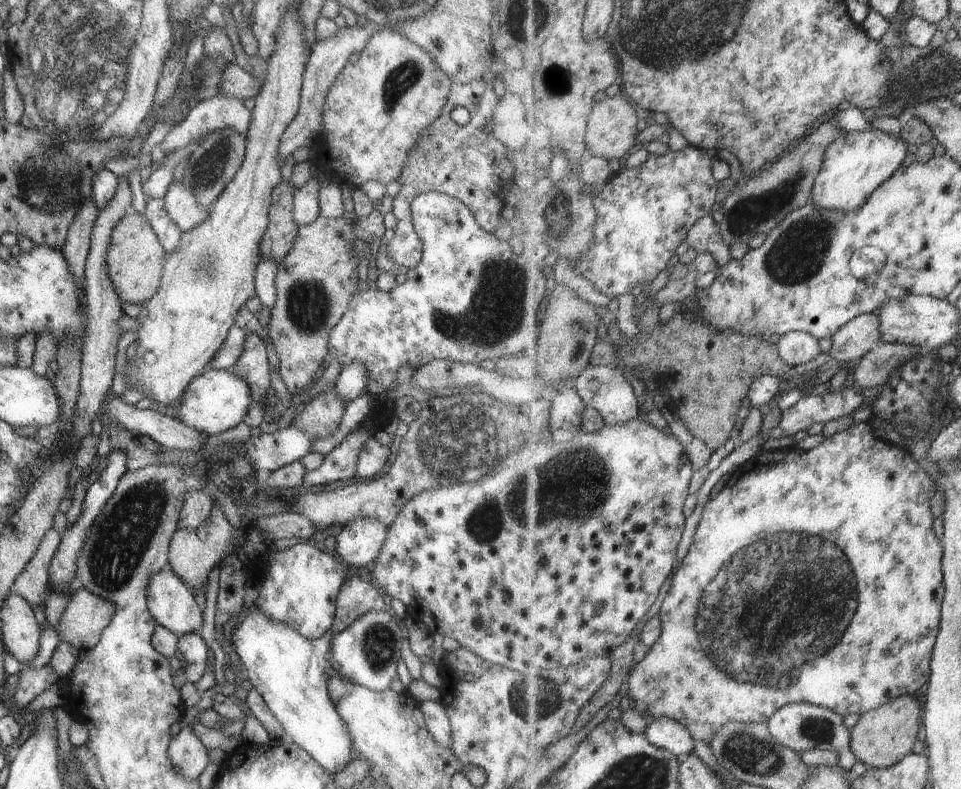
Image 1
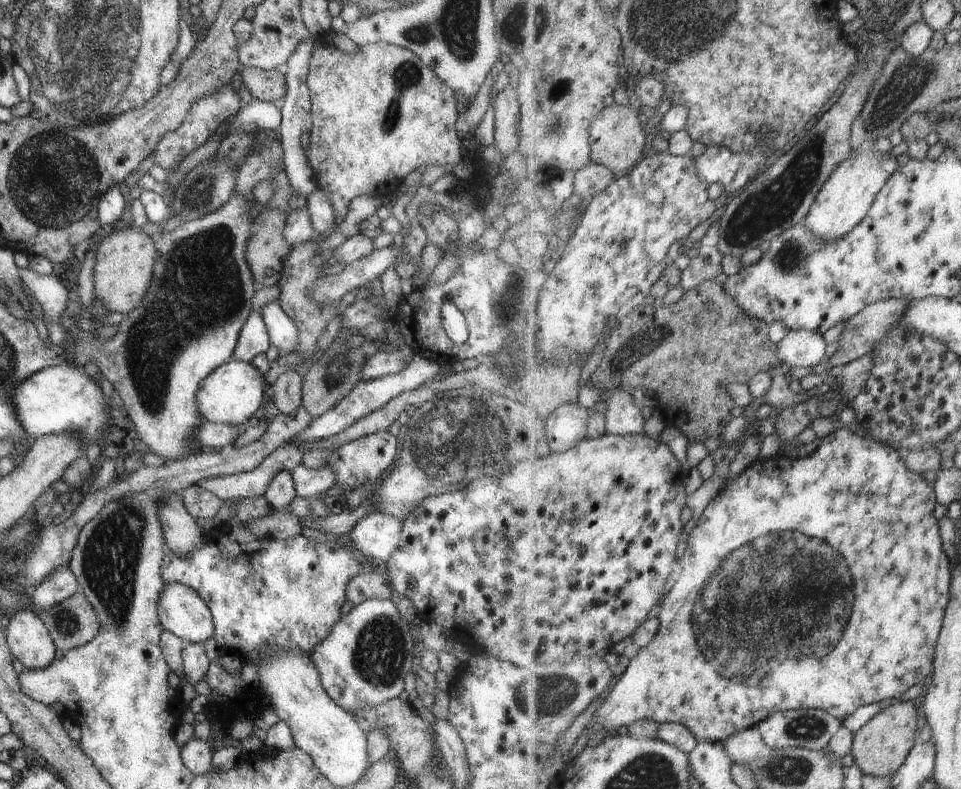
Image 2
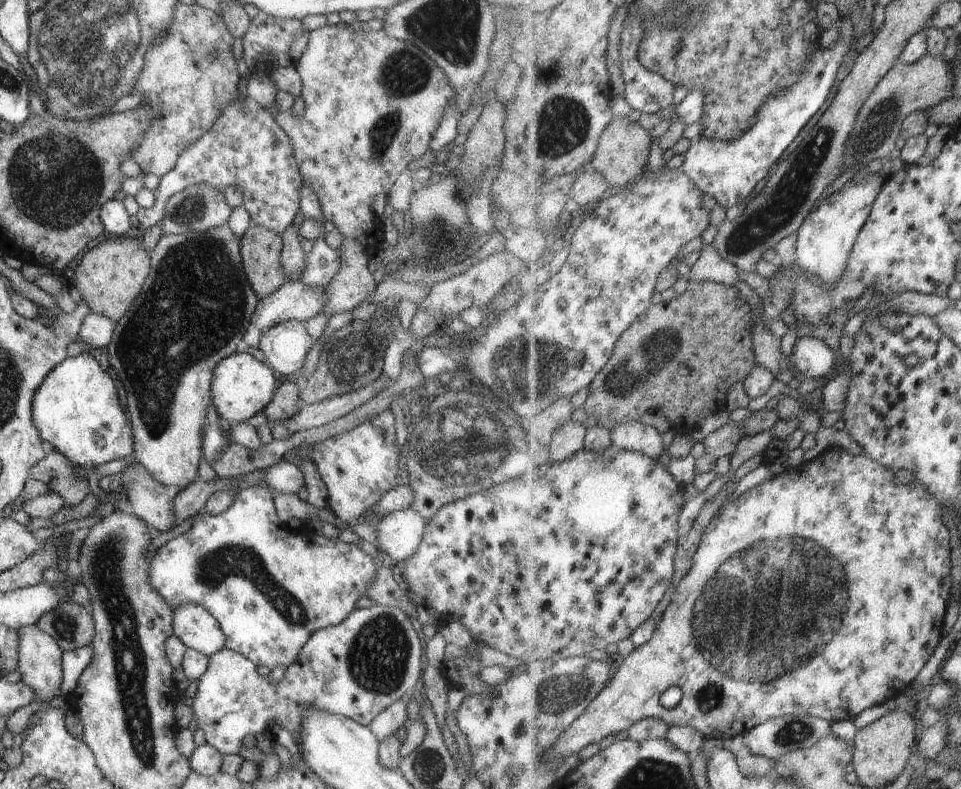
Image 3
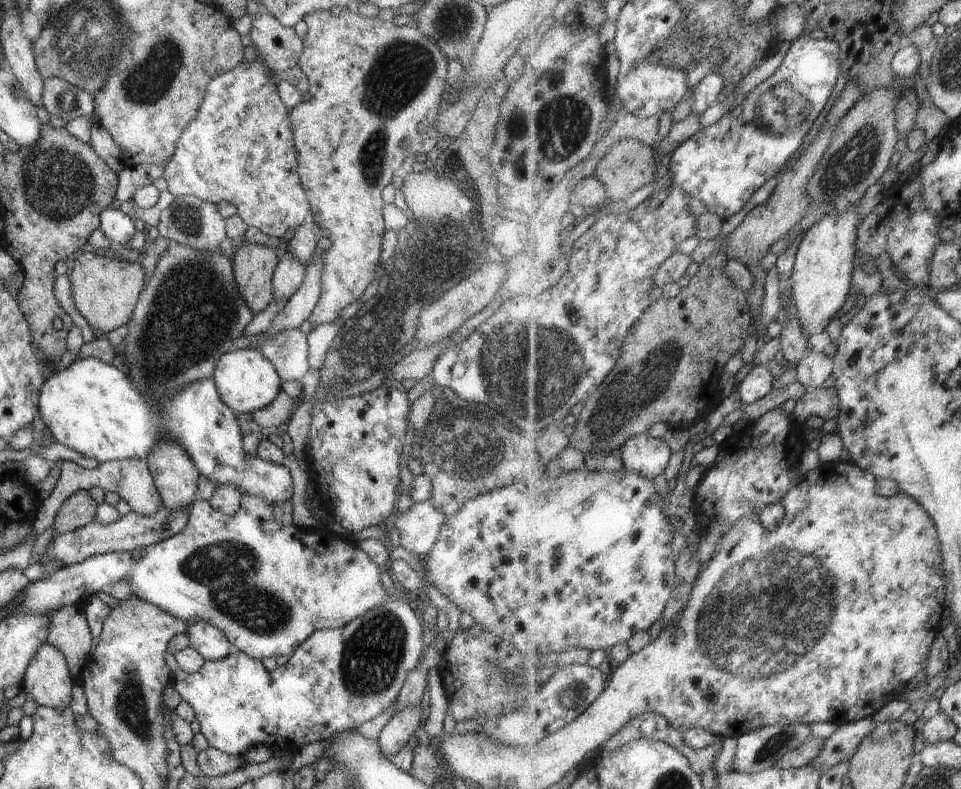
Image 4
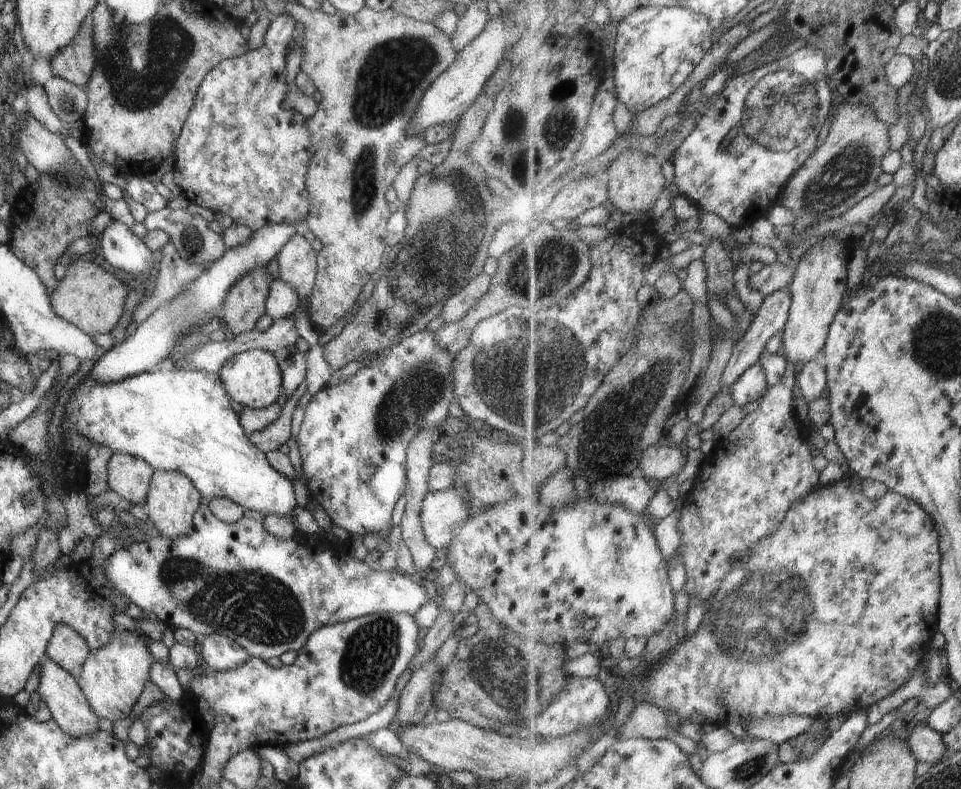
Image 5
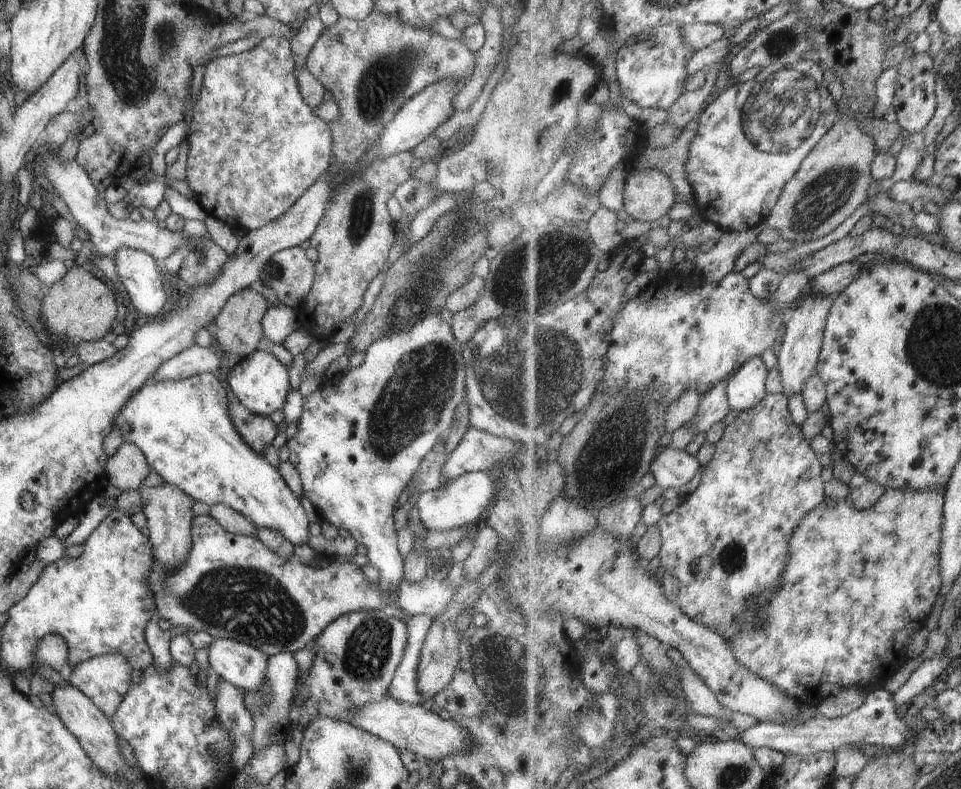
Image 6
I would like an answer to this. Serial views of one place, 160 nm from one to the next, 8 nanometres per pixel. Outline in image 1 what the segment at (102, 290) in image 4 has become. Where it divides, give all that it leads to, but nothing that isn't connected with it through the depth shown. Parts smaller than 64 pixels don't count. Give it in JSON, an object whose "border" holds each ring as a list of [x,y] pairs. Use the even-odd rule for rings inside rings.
{"border":[[[139,213],[123,215],[113,227],[106,252],[107,272],[117,296],[134,305],[149,300],[157,292],[165,257],[149,221]]]}

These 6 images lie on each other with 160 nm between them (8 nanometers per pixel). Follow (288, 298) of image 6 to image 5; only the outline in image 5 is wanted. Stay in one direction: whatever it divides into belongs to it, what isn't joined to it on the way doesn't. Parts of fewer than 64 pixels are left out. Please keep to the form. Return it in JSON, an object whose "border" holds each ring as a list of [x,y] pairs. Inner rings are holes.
{"border":[[[302,232],[293,234],[277,254],[279,280],[289,284],[298,298],[308,298],[316,274],[316,252]]]}

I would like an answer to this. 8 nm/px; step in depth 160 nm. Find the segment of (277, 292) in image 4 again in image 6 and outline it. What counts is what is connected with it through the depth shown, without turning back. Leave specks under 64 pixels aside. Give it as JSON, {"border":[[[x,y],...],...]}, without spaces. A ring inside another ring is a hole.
{"border":[[[279,302],[277,306],[268,306],[263,314],[261,332],[263,338],[273,345],[281,345],[283,338],[289,336],[299,327],[296,322],[295,310]]]}

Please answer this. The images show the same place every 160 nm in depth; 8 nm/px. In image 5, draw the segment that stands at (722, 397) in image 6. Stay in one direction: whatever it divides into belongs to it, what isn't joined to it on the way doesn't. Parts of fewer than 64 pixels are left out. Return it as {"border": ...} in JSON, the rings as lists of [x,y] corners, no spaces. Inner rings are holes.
{"border":[[[782,289],[770,296],[764,297],[764,302],[761,307],[757,309],[756,319],[753,321],[751,328],[749,328],[749,332],[745,334],[741,342],[738,342],[734,346],[733,356],[731,356],[729,365],[723,374],[721,386],[731,389],[735,382],[737,382],[751,366],[759,362],[759,358],[761,358],[761,353],[765,351],[767,342],[769,342],[773,336],[781,335],[787,322],[789,322],[792,302],[793,294],[791,294],[789,289]]]}

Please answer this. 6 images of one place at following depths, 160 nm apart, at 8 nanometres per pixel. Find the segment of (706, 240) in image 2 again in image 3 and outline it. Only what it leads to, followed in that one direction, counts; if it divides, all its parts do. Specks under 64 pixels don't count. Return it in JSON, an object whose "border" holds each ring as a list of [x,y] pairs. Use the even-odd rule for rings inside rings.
{"border":[[[713,242],[703,246],[702,254],[698,261],[692,266],[690,274],[686,279],[688,281],[693,280],[693,282],[712,281],[731,287],[735,286],[736,282],[744,281],[744,279],[741,278],[741,270],[739,270],[735,264],[723,260],[723,258],[715,252]]]}

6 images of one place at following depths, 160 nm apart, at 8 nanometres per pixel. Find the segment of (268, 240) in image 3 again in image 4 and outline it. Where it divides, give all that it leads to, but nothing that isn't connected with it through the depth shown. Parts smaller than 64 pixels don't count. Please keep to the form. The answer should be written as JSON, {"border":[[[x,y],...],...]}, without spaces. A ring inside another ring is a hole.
{"border":[[[242,244],[231,257],[231,270],[237,294],[251,314],[265,310],[272,300],[272,273],[278,258],[271,248]]]}

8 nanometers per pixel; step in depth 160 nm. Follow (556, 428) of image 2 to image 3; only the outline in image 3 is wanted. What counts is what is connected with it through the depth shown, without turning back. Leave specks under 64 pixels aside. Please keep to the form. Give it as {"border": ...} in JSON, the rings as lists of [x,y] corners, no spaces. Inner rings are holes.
{"border":[[[575,420],[565,422],[555,430],[553,442],[549,446],[550,461],[565,462],[585,448],[585,433],[588,429]]]}

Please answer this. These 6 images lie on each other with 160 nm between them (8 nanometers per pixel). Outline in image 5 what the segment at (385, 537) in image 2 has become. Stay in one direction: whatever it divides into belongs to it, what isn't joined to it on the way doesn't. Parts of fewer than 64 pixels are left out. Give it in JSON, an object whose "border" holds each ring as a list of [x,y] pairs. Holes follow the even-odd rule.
{"border":[[[451,486],[427,492],[419,510],[419,521],[425,540],[435,551],[449,546],[455,530],[469,518],[467,506],[461,488]]]}

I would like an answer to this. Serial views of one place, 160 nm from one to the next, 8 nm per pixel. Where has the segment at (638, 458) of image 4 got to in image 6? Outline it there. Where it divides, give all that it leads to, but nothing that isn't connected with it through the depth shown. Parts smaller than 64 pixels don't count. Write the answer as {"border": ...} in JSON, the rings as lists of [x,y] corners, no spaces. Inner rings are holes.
{"border":[[[668,446],[657,456],[651,471],[656,484],[662,489],[683,488],[689,484],[701,468],[696,456]]]}

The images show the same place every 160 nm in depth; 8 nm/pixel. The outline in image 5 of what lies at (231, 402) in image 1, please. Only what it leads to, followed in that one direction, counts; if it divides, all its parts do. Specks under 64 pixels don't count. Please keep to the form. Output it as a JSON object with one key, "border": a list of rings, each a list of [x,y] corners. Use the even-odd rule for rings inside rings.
{"border":[[[250,349],[237,353],[229,360],[225,360],[216,374],[225,393],[243,407],[261,409],[270,406],[282,394],[279,364],[273,354],[265,350]]]}

